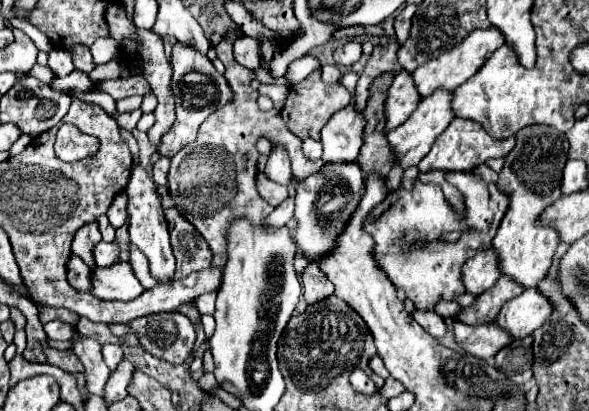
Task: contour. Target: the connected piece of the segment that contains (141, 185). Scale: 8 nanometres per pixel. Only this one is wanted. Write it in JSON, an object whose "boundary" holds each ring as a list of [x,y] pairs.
{"boundary":[[[133,163],[133,171],[131,171],[131,179],[125,189],[125,195],[127,195],[127,213],[129,213],[129,239],[135,247],[139,247],[147,255],[151,275],[159,283],[165,283],[175,273],[175,257],[169,245],[167,221],[161,209],[161,199],[157,195],[157,185],[153,177],[145,171],[145,167],[141,167],[139,163]]]}

